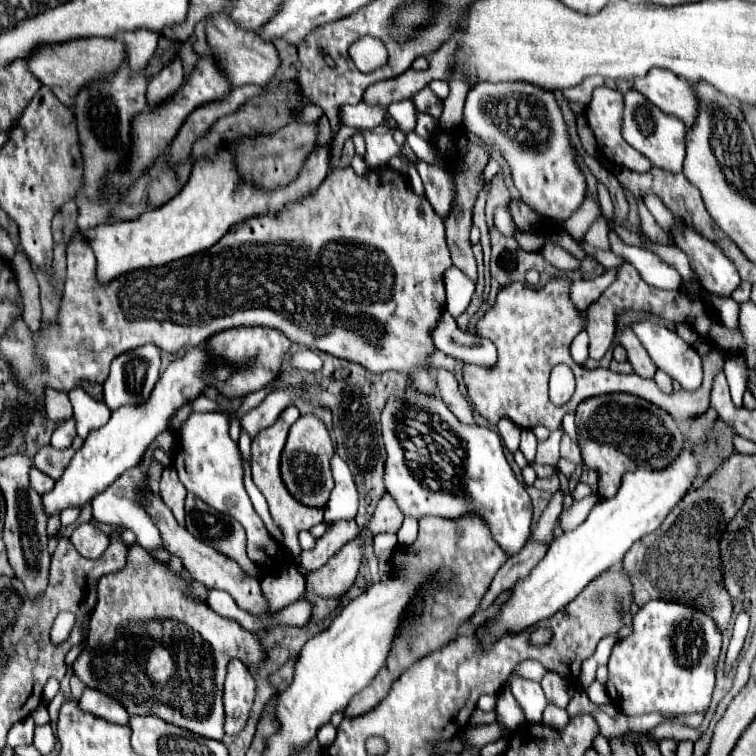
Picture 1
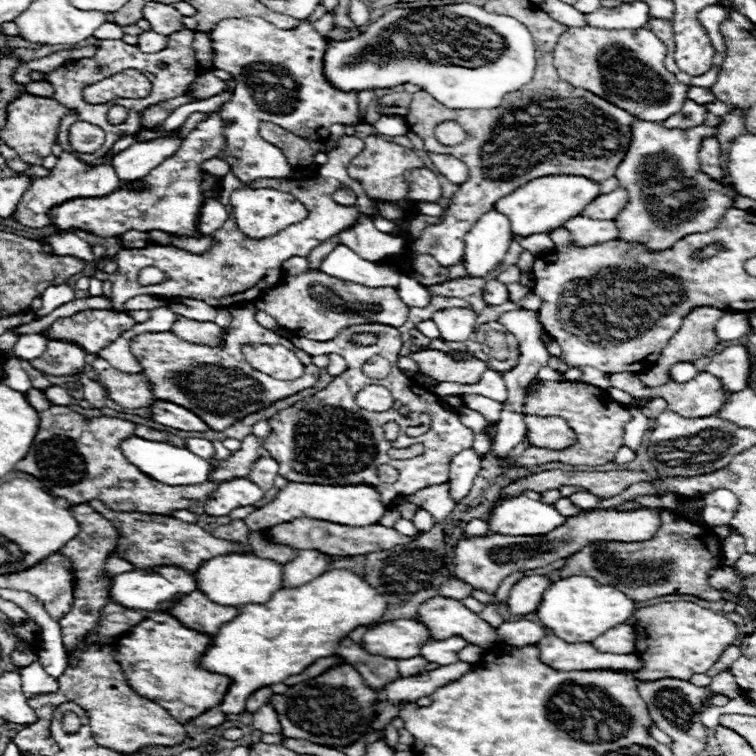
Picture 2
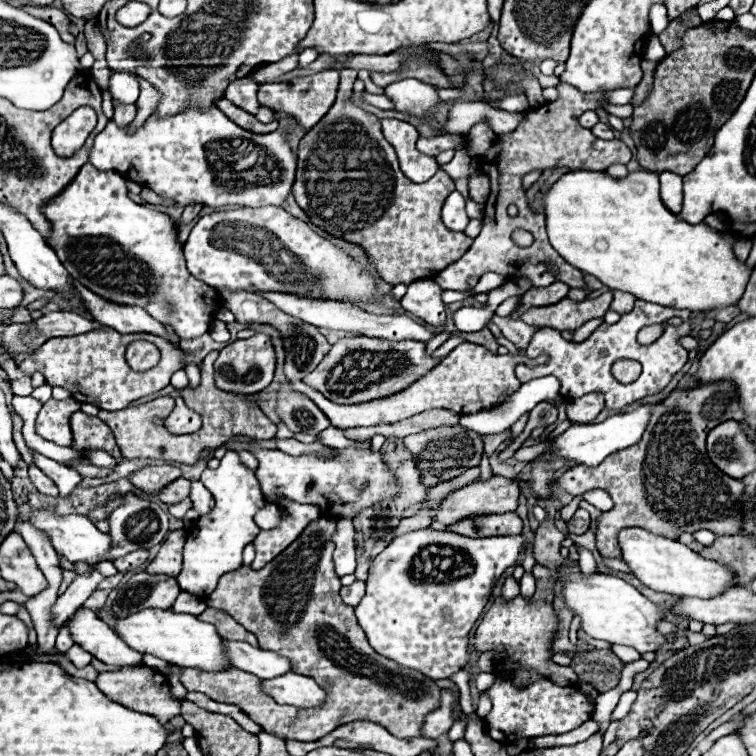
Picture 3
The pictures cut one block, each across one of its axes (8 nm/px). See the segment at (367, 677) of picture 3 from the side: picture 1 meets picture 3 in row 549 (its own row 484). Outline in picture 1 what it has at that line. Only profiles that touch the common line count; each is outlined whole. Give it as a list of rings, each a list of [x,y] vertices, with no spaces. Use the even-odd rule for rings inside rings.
[[[314,414],[300,416],[292,424],[290,434],[288,434],[288,442],[286,442],[284,452],[282,452],[282,468],[280,470],[282,470],[282,478],[284,478],[284,484],[288,486],[290,494],[294,498],[298,498],[302,504],[306,504],[306,506],[326,506],[328,494],[334,486],[332,466],[330,466],[332,454],[336,454],[334,450],[336,448],[334,448],[334,442],[330,438],[328,428]]]

